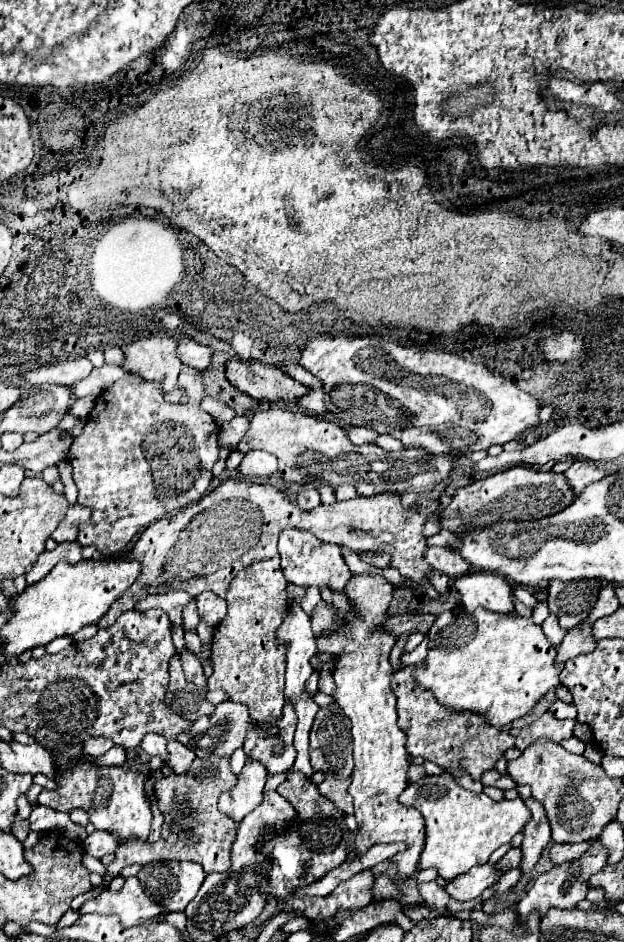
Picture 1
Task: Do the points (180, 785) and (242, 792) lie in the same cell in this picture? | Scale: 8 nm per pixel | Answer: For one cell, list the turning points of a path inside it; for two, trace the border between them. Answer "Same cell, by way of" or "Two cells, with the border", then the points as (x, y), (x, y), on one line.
Two cells, with the border (237, 776), (238, 783), (228, 793), (222, 794), (219, 797), (217, 807), (222, 814), (229, 816), (234, 822), (239, 823)

